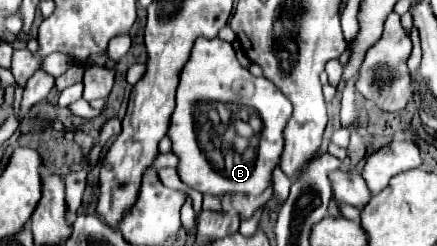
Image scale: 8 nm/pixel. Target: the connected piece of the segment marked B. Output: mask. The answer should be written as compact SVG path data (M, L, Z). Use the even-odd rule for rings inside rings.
M198 38L192 48L190 60L186 62L180 74L176 112L172 114L170 128L168 128L168 136L172 140L172 152L180 158L176 168L180 180L198 192L212 194L216 198L220 198L222 194L256 196L264 192L272 184L272 170L280 162L280 154L284 150L284 128L290 116L292 116L290 100L268 78L264 76L256 78L246 68L242 68L232 44L220 38L212 38L212 40ZM214 102L222 102L222 116L218 114L218 110L212 110L210 114L206 114L206 128L198 128L198 120L194 118L196 106L214 104ZM228 104L252 108L254 114L250 110L242 112L242 120L238 120L232 116L232 110L228 110ZM226 122L232 122L230 126L238 128L240 138L254 140L254 144L252 146L248 144L248 148L238 150L232 144L232 138L218 136L216 132L220 130L224 134ZM254 128L260 128L260 130L256 132ZM202 130L208 130L208 132L216 130L216 132L208 134Z

